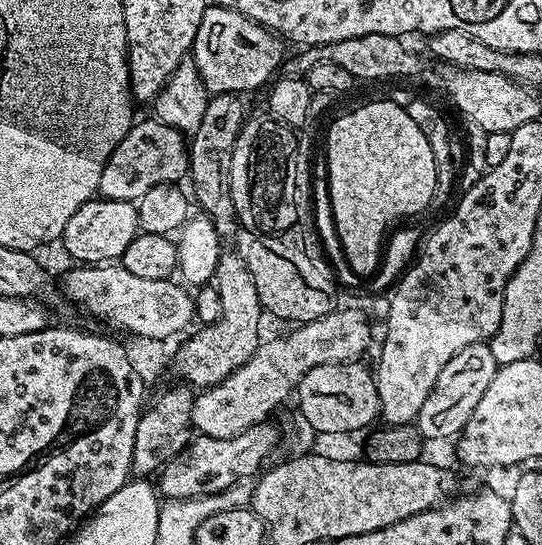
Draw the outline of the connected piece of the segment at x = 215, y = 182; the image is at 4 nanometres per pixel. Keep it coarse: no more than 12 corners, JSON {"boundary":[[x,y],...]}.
{"boundary":[[212,95],[188,143],[193,200],[228,241],[240,229],[230,161],[246,118]]}

